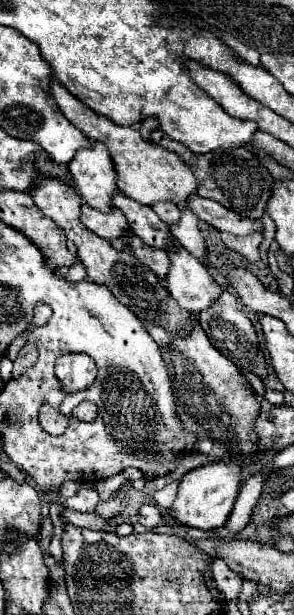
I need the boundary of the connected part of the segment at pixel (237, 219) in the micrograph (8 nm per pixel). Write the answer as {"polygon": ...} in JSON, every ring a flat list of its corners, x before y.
{"polygon":[[193,194,189,198,189,208,195,212,195,216,203,222,207,222,209,226,221,230,221,232,229,232,235,236,245,236,245,234,253,234,253,232,263,232,263,224,259,220,251,220,239,214,233,214,233,210,227,210,225,206,201,198,197,194]]}

